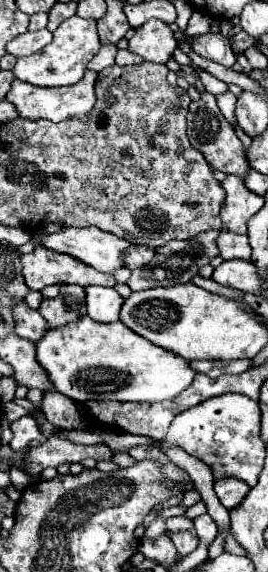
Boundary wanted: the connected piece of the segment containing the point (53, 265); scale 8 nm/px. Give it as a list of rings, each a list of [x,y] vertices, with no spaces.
[[[36,246],[34,252],[22,256],[22,274],[32,290],[42,290],[50,284],[78,284],[78,286],[114,286],[112,274],[96,272],[74,256]]]

